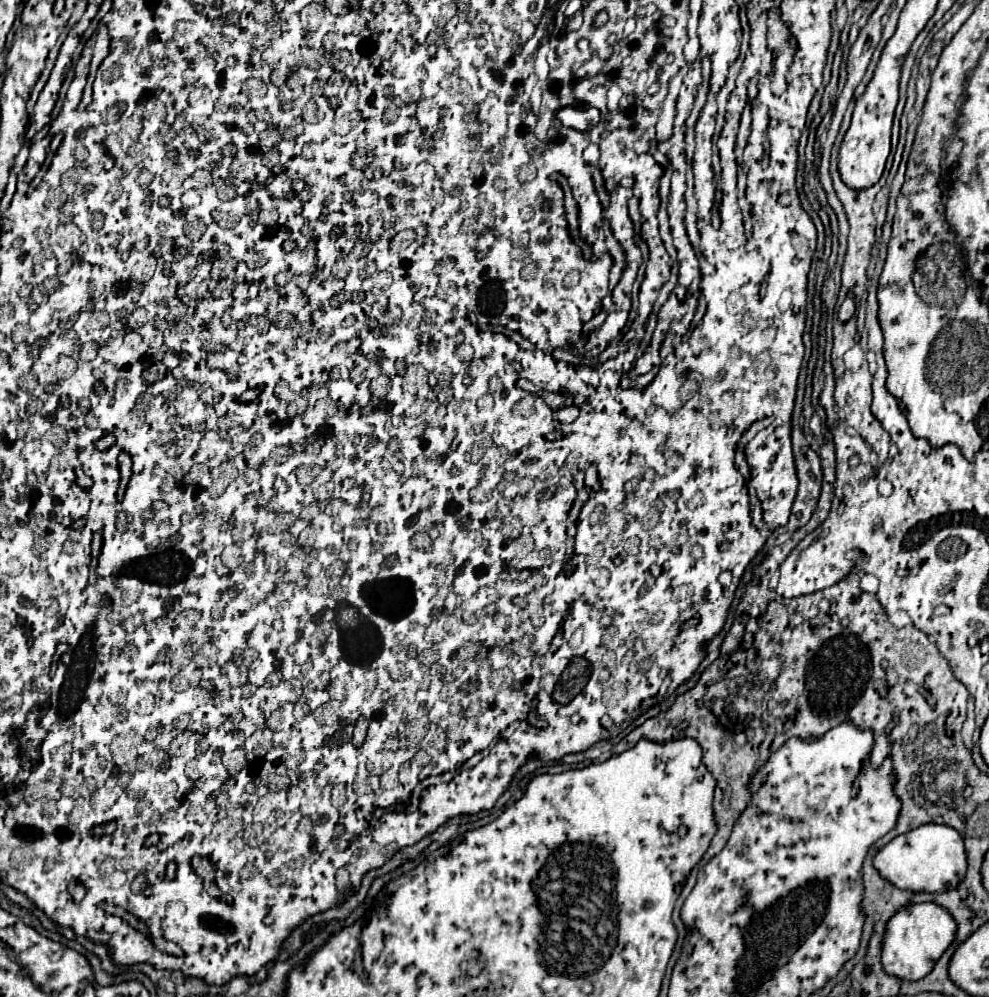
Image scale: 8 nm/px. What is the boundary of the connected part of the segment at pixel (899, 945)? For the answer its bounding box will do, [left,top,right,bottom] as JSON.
[881,903,955,981]

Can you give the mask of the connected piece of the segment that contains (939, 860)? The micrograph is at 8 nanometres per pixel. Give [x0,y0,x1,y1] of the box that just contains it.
[873,823,967,893]

